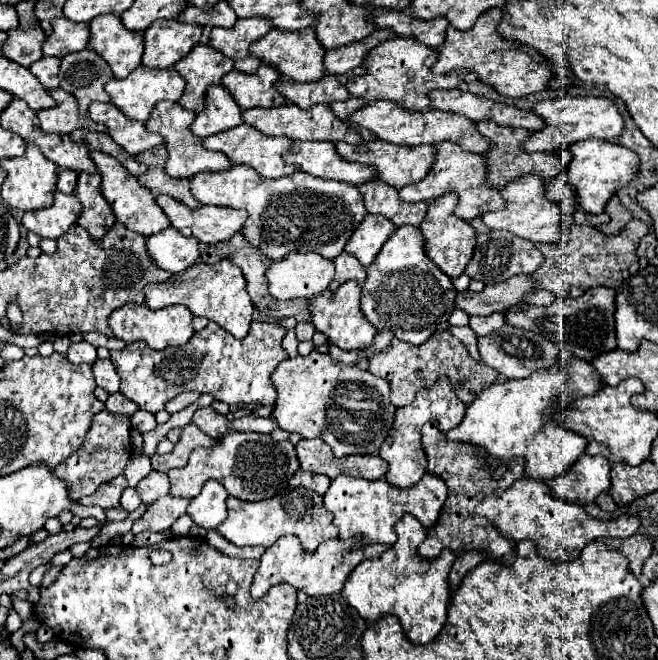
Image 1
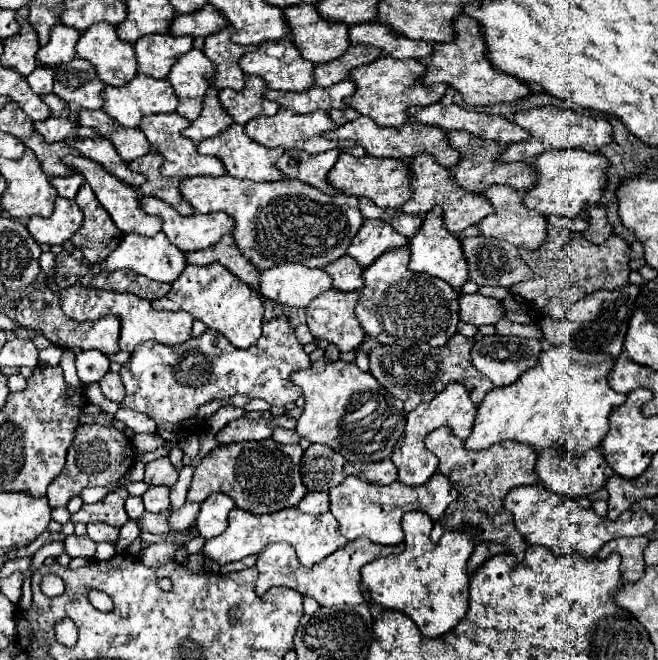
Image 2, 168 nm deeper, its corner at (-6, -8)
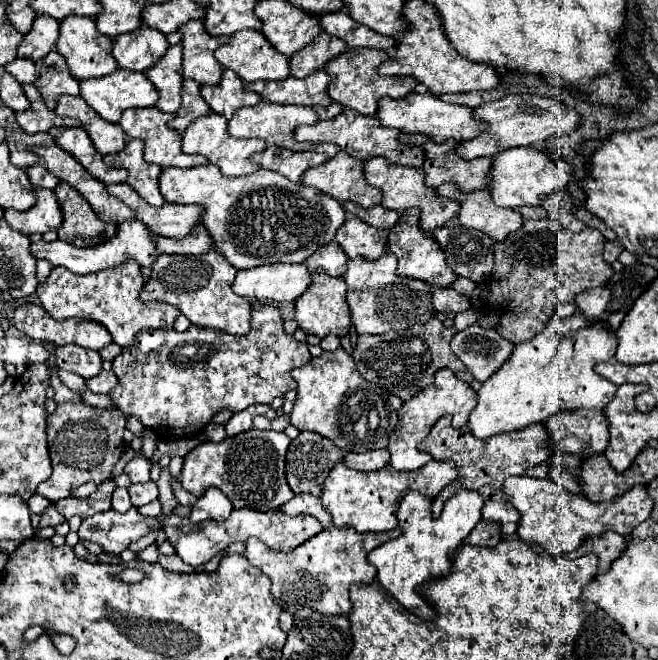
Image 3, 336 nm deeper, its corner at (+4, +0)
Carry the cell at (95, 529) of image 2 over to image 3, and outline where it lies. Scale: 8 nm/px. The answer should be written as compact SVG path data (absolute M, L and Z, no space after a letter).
M129 508L129 512L121 514L117 510L93 514L81 522L79 538L95 542L103 546L107 554L119 556L129 542L139 540L151 530L159 530L159 522L155 518L145 518L137 512L137 508Z

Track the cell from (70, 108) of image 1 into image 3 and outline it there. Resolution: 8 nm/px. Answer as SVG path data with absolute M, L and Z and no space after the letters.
M23 84L23 90L25 90L25 96L29 98L29 102L31 102L31 110L17 112L15 118L27 134L49 132L51 128L63 128L63 126L77 126L77 120L59 118L55 112L45 108L45 100L41 100L41 92L37 92L33 84Z

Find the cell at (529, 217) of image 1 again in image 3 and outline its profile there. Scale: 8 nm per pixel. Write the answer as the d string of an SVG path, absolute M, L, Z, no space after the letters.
M441 184L437 192L441 196L461 202L459 222L463 226L477 228L489 234L493 240L505 240L505 236L509 236L523 224L523 216L517 210L493 204L493 198L487 190L461 192L457 190L457 184Z

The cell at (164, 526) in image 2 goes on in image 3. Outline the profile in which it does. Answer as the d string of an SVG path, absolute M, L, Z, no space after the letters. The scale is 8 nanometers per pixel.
M249 508L233 510L227 520L207 520L201 524L193 524L189 518L181 518L175 514L171 514L171 516L159 514L157 520L161 520L161 524L165 524L163 532L167 534L167 540L175 546L177 554L183 558L183 562L187 562L191 566L203 566L209 558L213 558L217 552L227 548L231 542L245 542L251 536L263 540L275 552L291 552L305 540L317 536L317 532L325 530L321 522L313 520L313 516L285 516L279 510L257 512L257 510L249 510Z

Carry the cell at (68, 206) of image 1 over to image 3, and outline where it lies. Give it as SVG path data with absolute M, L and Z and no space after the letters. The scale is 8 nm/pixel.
M37 188L37 204L25 212L5 210L5 220L11 224L13 230L23 234L45 234L49 230L57 230L61 226L61 210L57 204L57 196L53 190Z

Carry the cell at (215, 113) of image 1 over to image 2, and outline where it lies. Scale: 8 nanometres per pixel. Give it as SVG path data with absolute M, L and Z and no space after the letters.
M207 88L201 114L199 114L199 118L195 122L191 122L191 126L183 132L183 136L187 136L189 140L193 140L195 144L199 144L201 140L217 136L219 132L227 130L231 124L233 124L233 120L223 110L223 106L219 104L215 88Z

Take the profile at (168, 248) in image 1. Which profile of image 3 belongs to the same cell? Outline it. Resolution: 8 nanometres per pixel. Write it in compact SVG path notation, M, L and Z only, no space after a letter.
M131 220L131 222L123 222L117 226L115 236L99 246L91 246L91 248L77 248L73 244L67 244L63 240L55 240L55 242L45 242L39 240L35 244L31 244L31 252L35 258L45 258L49 260L53 266L65 266L67 270L75 272L75 274L91 274L91 272L99 272L99 270L107 270L107 268L115 268L125 264L125 260L133 258L141 268L151 268L153 262L157 260L159 252L157 246L153 244L153 232L149 228L145 228L145 224L141 224L139 220Z

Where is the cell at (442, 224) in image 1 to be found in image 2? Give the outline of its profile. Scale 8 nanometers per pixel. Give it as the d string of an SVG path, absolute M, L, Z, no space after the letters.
M433 208L431 212L427 212L423 216L423 224L421 224L419 232L409 240L409 252L411 252L409 268L413 272L441 278L455 290L459 290L469 280L467 262L463 260L463 252L461 252L461 242L455 234L451 234L443 228L443 210L441 208Z

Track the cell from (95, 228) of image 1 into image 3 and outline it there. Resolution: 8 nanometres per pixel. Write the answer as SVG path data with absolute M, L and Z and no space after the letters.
M61 182L55 188L57 200L63 210L63 224L59 228L59 240L65 240L73 246L97 246L109 238L109 224L97 218L93 208L89 208L83 196Z

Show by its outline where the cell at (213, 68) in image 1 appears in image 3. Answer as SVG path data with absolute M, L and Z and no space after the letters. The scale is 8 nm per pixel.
M171 46L165 56L145 72L145 76L155 84L159 92L157 108L161 112L177 112L181 106L181 64L183 64L183 48Z

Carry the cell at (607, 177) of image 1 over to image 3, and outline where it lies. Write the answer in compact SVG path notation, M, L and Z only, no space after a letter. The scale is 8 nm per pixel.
M513 148L507 152L501 152L489 170L491 184L489 192L499 206L509 208L521 208L521 206L541 206L541 200L545 196L551 196L553 192L567 188L567 184L573 178L573 166L563 160L553 160L549 154L537 148Z

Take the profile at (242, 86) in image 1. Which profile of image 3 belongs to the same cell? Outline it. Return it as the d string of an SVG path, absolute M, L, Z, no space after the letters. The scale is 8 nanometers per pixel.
M225 70L217 86L201 86L201 96L211 106L211 110L225 116L227 120L243 106L243 92L243 80L233 70Z

